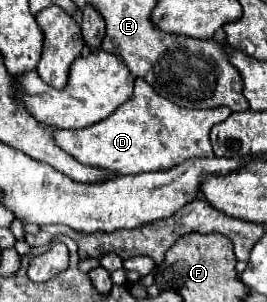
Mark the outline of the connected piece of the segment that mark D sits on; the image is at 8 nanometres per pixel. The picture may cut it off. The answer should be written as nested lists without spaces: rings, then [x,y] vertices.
[[[137,78],[133,96],[125,104],[121,104],[111,116],[107,116],[99,124],[93,124],[93,126],[81,128],[81,130],[57,130],[55,140],[65,152],[69,152],[73,158],[77,158],[81,164],[87,164],[87,166],[113,170],[115,174],[157,172],[157,170],[173,168],[189,158],[213,158],[215,154],[213,154],[213,148],[209,142],[209,130],[213,124],[223,122],[229,114],[231,114],[231,110],[227,110],[227,106],[207,108],[207,110],[177,106],[171,100],[159,96],[143,78]]]

